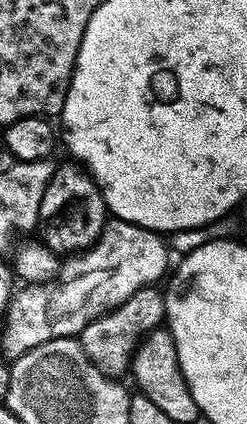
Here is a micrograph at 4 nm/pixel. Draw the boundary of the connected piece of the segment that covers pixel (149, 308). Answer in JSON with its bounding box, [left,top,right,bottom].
[79,285,165,377]

